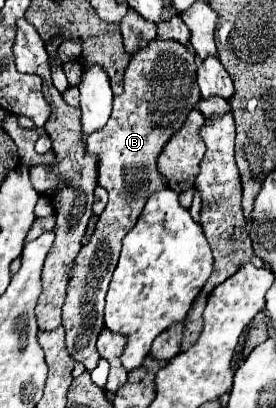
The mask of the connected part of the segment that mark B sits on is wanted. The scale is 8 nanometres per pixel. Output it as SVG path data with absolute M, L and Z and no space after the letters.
M155 38L131 58L125 70L123 94L113 98L109 122L87 136L87 152L99 156L99 186L109 192L109 202L101 220L97 220L89 244L79 250L69 270L67 298L63 304L67 350L81 364L97 364L101 358L95 342L105 326L105 292L119 260L121 240L135 226L147 198L167 186L167 180L155 168L159 150L183 126L195 102L201 100L199 88L195 86L195 68L195 54L191 50L175 40Z

